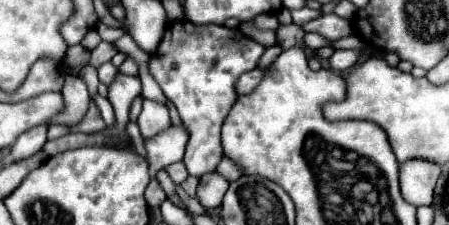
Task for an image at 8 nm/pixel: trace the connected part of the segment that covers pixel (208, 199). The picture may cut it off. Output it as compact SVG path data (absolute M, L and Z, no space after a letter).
M217 171L205 173L197 187L197 199L205 209L215 209L223 203L223 195L229 189L229 181L221 177Z

